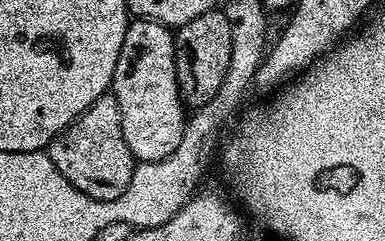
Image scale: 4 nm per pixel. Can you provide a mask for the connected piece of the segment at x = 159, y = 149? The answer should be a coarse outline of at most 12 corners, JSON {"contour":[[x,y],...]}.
{"contour":[[127,25],[112,93],[135,160],[175,152],[188,110],[171,27]]}

